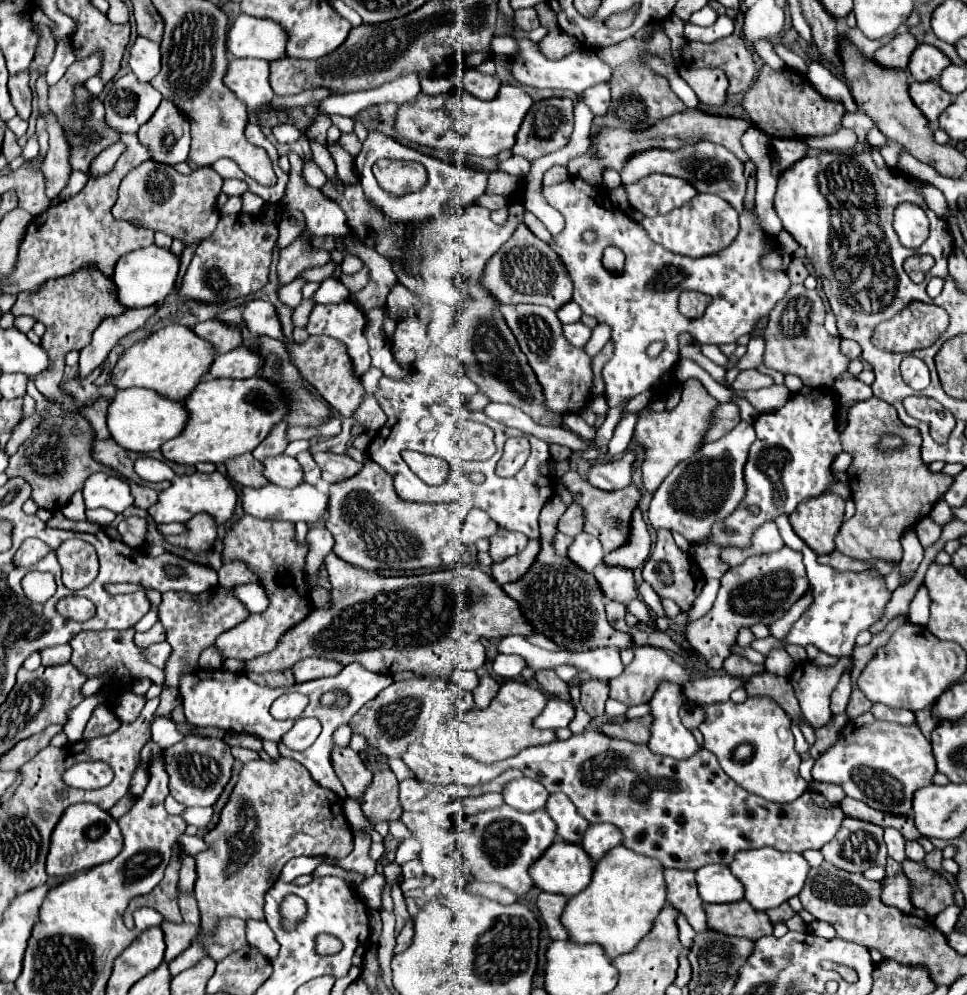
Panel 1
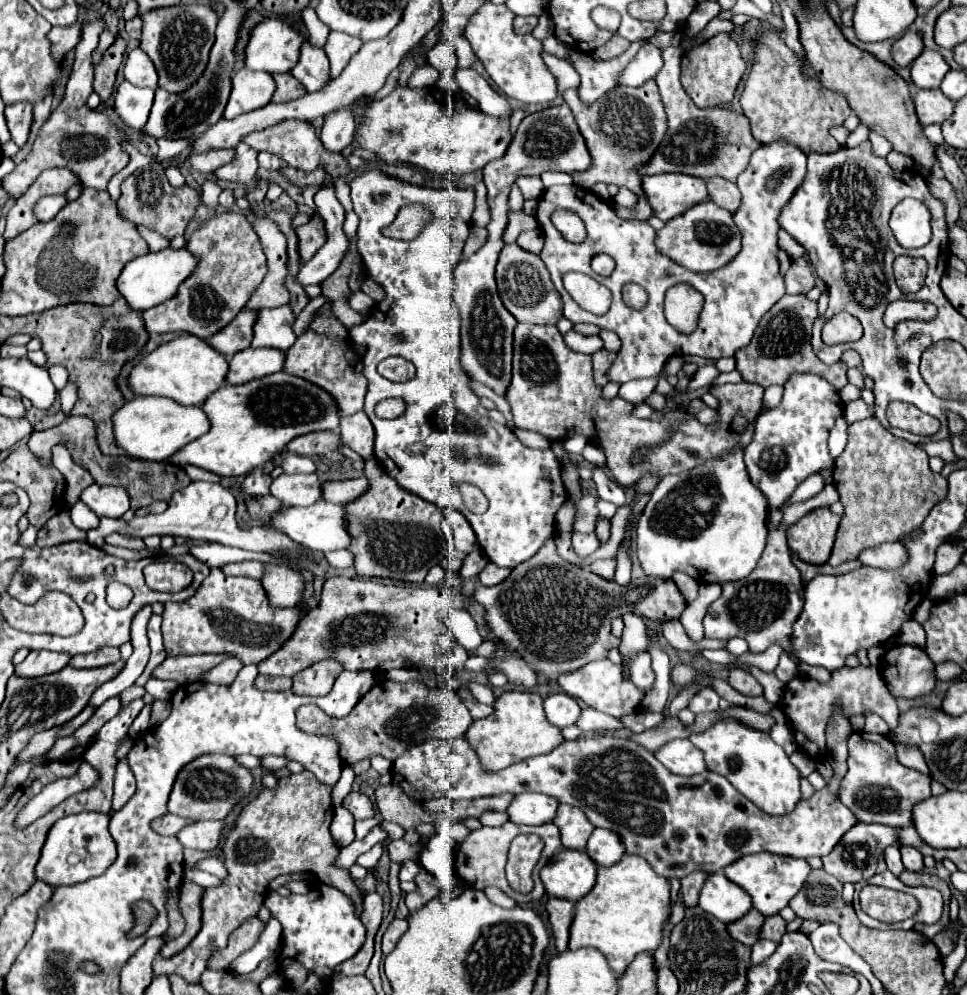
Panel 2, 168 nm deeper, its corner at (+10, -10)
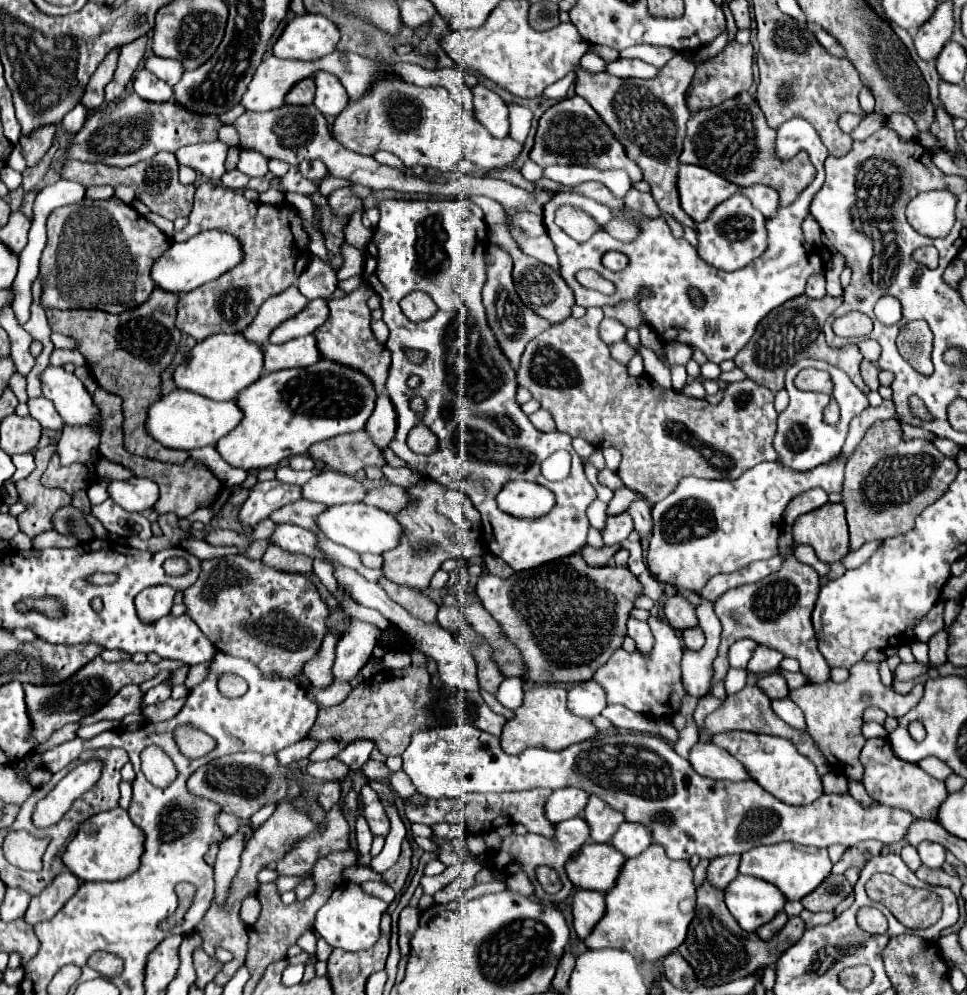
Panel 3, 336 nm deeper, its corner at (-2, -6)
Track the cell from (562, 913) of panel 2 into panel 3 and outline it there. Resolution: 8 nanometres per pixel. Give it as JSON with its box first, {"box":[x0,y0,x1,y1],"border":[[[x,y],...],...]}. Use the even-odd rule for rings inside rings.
{"box":[572,890,606,938],"border":[[[578,890],[574,894],[572,914],[574,914],[574,928],[580,938],[586,938],[592,928],[600,922],[606,912],[606,894],[596,890]]]}

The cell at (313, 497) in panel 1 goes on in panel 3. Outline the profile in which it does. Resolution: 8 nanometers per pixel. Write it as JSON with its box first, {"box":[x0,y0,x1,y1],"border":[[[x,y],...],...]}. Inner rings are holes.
{"box":[318,502,404,554],"border":[[[362,502],[328,508],[326,512],[320,514],[318,526],[326,538],[330,538],[332,542],[338,542],[342,546],[348,546],[348,548],[356,550],[358,554],[364,554],[364,552],[384,554],[384,552],[396,548],[400,544],[400,536],[404,530],[390,512],[384,512],[376,506],[366,506]]]}

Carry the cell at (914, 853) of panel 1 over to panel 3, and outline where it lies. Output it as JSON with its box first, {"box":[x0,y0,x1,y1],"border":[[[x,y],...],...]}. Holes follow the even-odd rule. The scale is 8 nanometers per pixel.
{"box":[918,842,946,868],"border":[[[920,842],[918,854],[922,858],[922,864],[928,868],[942,868],[942,864],[946,862],[946,850],[934,842]]]}

